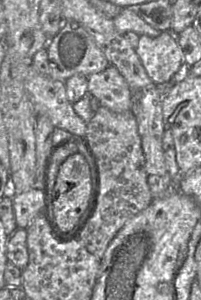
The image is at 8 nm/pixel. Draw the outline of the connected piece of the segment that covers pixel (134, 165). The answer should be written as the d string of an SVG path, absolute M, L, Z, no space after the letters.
M98 107L87 123L85 136L95 156L98 184L91 215L75 240L80 240L91 254L101 258L118 231L127 221L148 207L153 197L148 186L137 120L132 111L116 113L108 108Z

